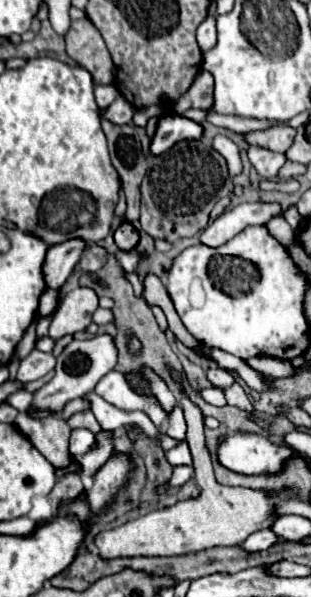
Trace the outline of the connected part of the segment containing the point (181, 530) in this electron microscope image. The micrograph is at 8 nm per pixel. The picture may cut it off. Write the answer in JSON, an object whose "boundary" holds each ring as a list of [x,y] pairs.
{"boundary":[[[181,394],[179,400],[185,420],[187,420],[187,442],[193,454],[195,480],[201,488],[199,498],[191,498],[185,502],[177,502],[165,510],[153,510],[145,516],[129,520],[113,530],[103,530],[95,536],[95,544],[99,548],[101,558],[131,558],[131,556],[179,556],[179,554],[195,554],[201,550],[209,550],[215,546],[237,546],[249,534],[269,528],[275,520],[273,498],[267,498],[263,490],[251,488],[227,488],[215,482],[211,472],[211,458],[205,450],[203,436],[203,414],[201,410]]]}

